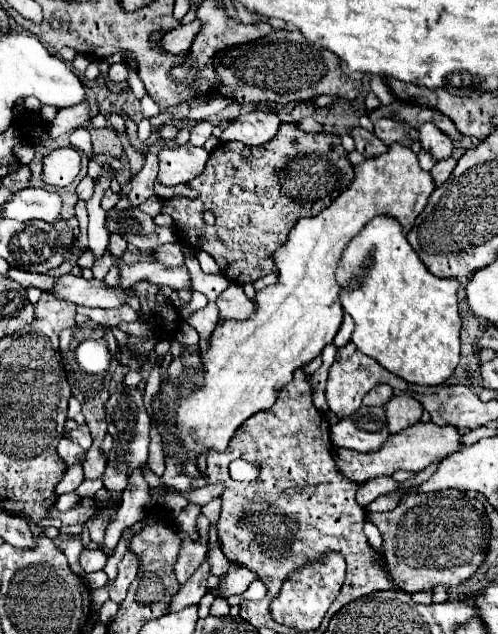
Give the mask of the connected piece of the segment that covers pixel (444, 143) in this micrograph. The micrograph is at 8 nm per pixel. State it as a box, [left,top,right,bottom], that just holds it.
[418,122,452,160]

